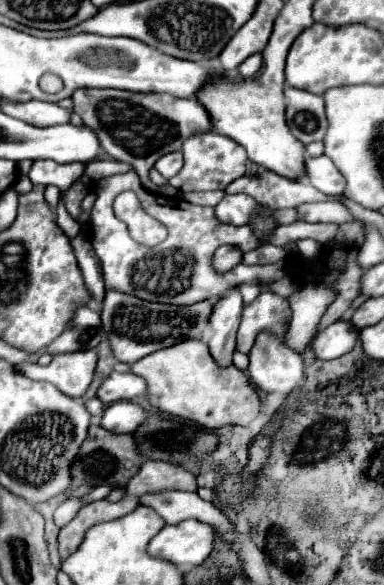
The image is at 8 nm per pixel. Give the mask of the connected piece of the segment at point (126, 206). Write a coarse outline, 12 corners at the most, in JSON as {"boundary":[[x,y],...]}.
{"boundary":[[120,193],[114,213],[132,239],[154,247],[166,239],[164,225],[144,213],[136,193]]}

